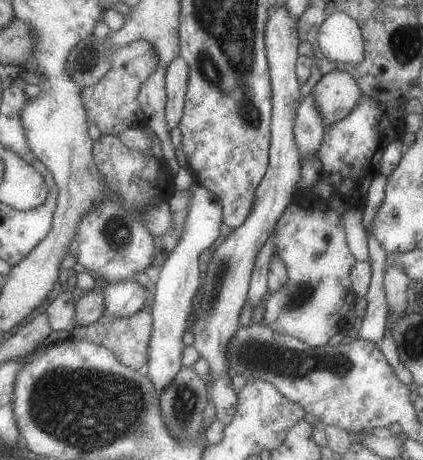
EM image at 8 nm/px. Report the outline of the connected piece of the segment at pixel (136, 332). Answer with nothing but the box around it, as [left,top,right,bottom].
[71,306,156,372]

